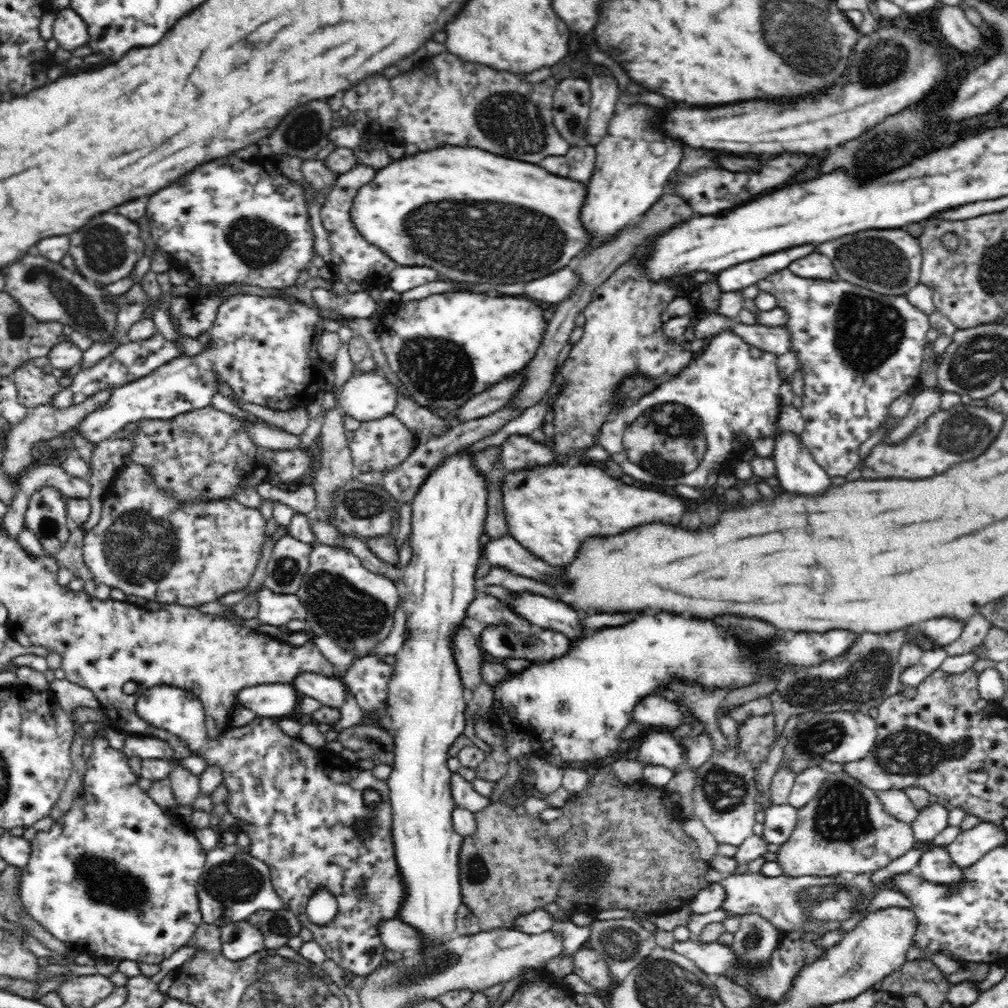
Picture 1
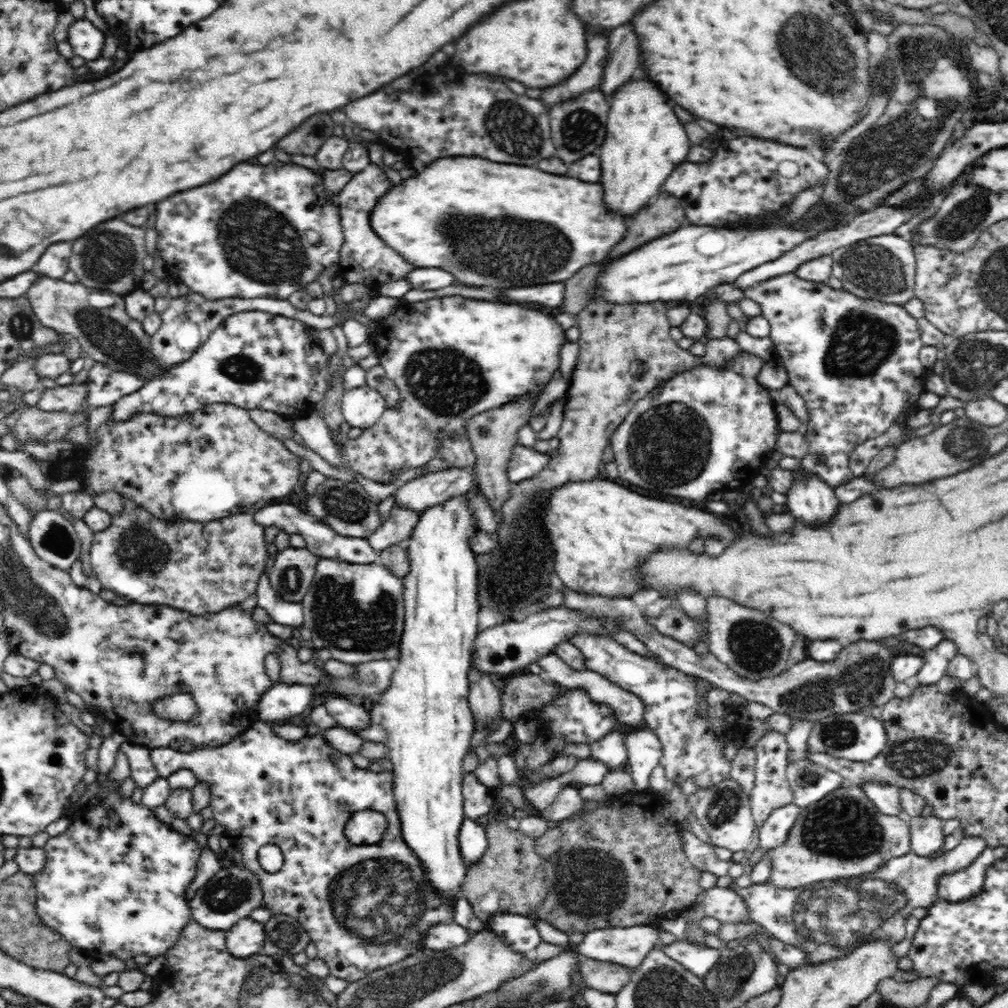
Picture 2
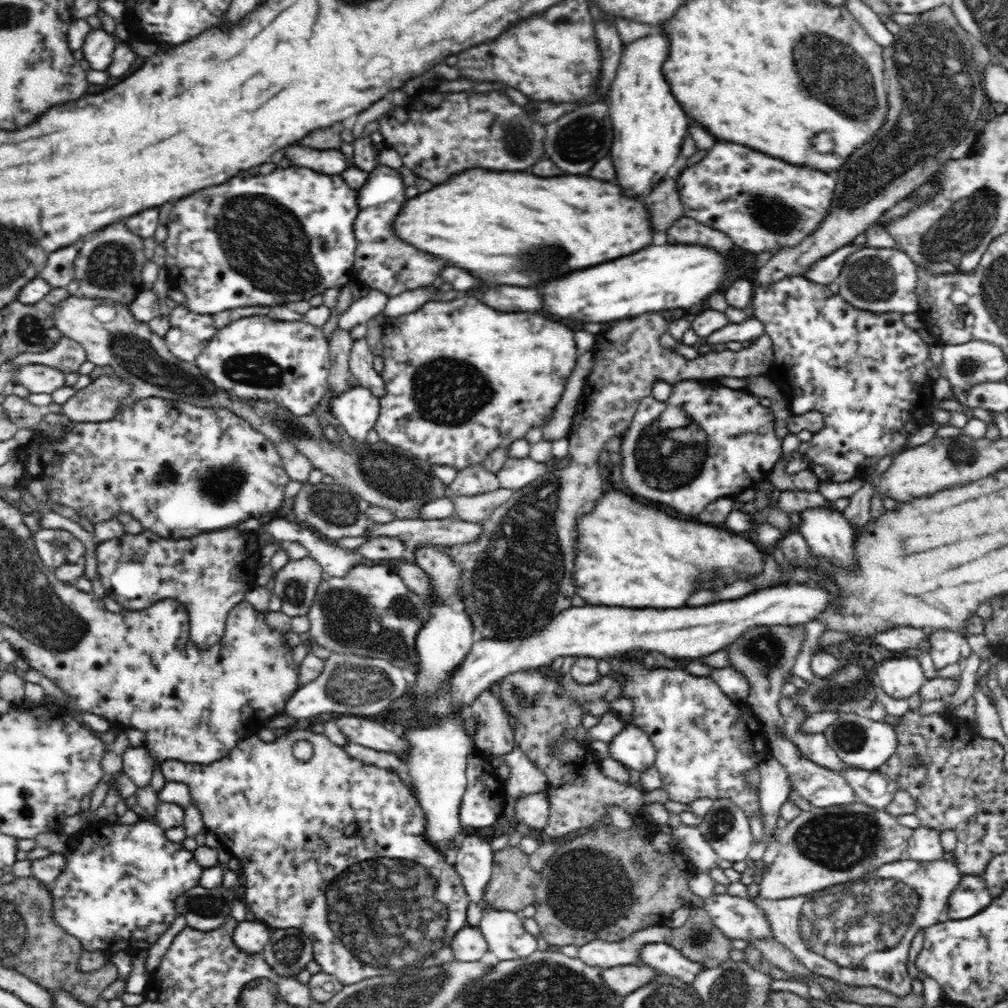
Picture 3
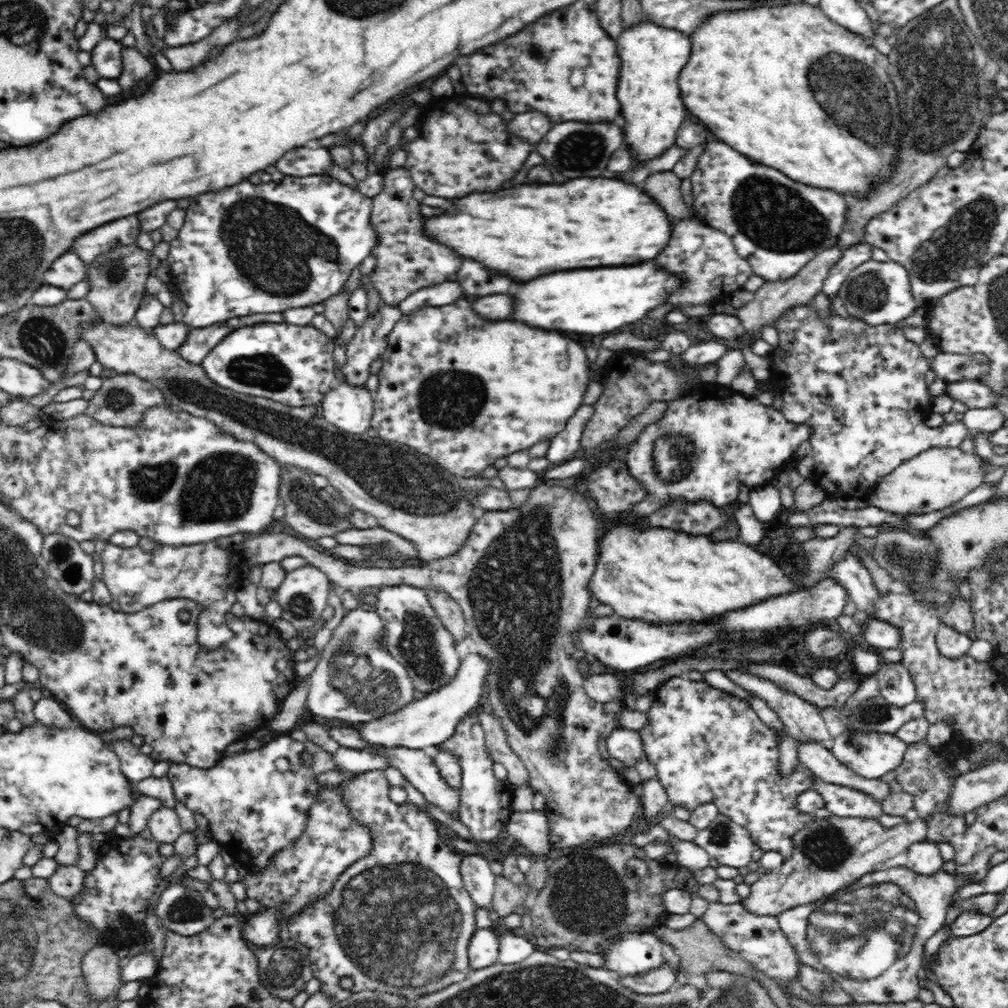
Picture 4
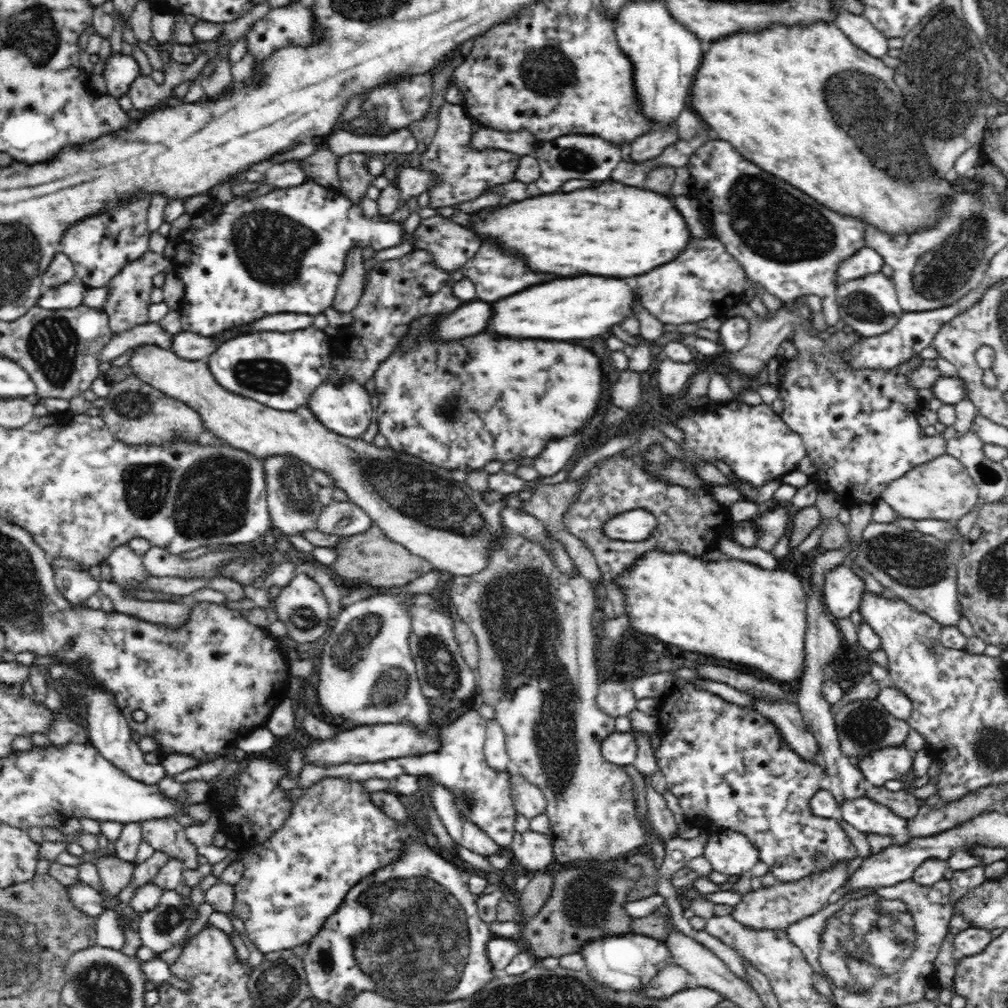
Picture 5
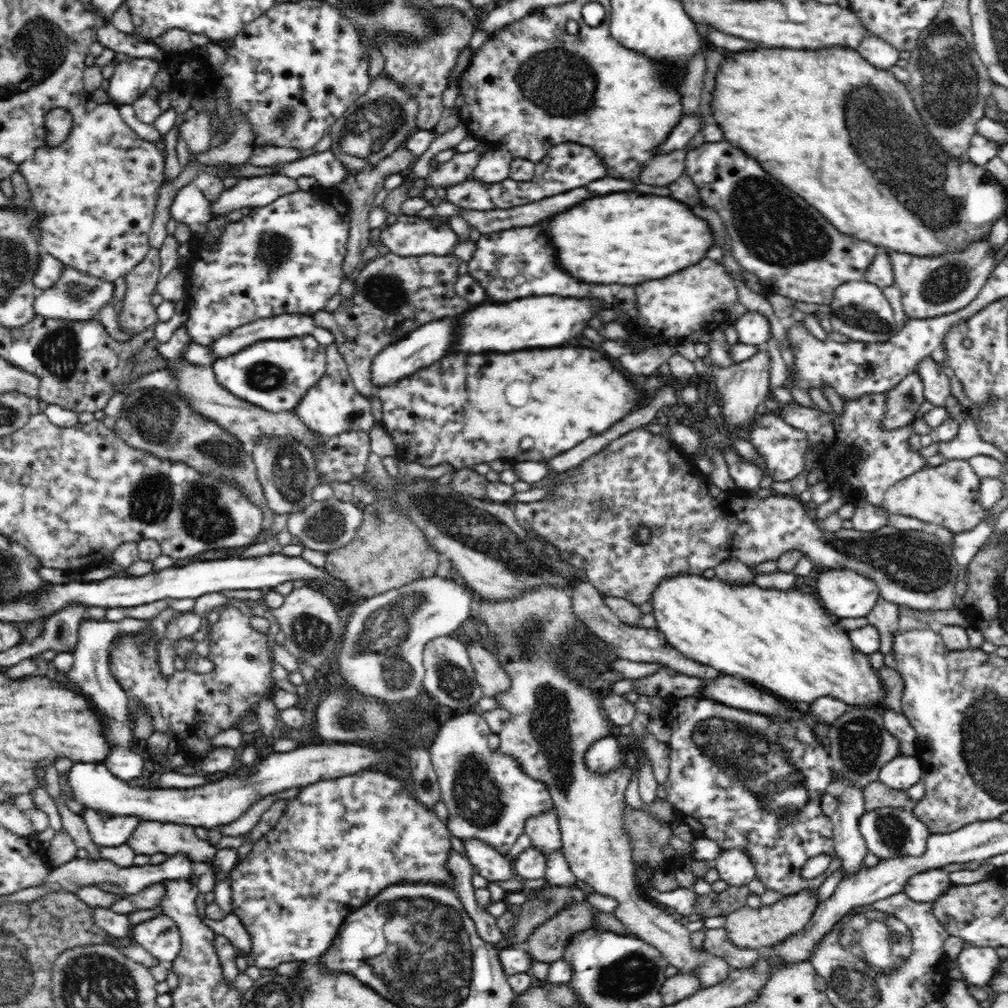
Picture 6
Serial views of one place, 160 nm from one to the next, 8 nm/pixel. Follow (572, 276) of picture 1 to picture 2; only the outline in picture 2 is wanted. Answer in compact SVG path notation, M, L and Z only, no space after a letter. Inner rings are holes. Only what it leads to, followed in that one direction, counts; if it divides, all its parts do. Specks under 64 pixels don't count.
M538 284L538 286L526 286L526 288L510 288L506 290L508 302L538 302L540 306L561 307L564 300L564 284Z

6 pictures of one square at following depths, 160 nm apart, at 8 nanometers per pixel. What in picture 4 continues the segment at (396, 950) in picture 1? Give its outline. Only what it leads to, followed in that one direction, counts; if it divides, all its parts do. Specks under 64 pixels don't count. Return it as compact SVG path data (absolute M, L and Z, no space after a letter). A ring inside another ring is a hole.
M478 929L468 945L468 959L472 970L481 970L499 963L499 936L493 929Z

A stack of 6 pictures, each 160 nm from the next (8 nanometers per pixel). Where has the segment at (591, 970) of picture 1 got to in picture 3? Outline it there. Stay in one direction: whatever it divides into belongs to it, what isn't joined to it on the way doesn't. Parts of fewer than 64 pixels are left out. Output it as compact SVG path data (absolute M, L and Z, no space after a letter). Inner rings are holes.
M646 964L621 965L613 968L600 969L601 979L606 988L624 997L644 983L652 980L658 972Z

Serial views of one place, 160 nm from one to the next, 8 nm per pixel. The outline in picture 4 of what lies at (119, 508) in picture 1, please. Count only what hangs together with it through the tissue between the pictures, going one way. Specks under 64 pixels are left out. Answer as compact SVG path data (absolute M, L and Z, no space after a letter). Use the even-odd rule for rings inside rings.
M217 540L178 547L157 544L154 553L146 553L140 549L140 546L124 548L110 543L106 545L106 549L98 558L98 565L98 571L101 573L102 580L107 586L112 600L118 602L121 610L125 613L135 613L164 600L190 599L201 606L198 622L196 622L196 627L198 627L196 639L204 649L217 649L226 644L229 638L232 638L232 629L227 625L226 616L230 613L232 604L236 602L236 591L246 580L242 575L249 568L248 564L244 564L242 553L237 546L222 549L218 547Z

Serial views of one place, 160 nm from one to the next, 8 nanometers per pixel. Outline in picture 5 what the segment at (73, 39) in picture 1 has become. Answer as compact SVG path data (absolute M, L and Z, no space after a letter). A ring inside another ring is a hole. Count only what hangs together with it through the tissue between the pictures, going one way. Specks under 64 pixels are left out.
M110 54L102 73L107 86L106 94L117 99L128 95L130 84L141 74L140 64L133 55Z

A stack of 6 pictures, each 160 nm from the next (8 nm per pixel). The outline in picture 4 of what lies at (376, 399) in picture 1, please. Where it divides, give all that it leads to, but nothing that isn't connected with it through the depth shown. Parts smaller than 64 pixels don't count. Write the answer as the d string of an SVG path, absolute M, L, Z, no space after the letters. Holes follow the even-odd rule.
M339 382L320 402L326 422L354 434L364 434L371 428L375 411L372 393L364 387Z

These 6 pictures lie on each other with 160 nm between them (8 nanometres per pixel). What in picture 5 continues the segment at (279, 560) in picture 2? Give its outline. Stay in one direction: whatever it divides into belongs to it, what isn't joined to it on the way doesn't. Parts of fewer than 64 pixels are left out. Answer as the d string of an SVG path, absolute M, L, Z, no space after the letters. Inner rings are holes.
M305 573L296 575L288 586L281 588L280 594L272 601L280 619L287 628L287 637L300 644L317 642L331 628L328 602L320 585Z

